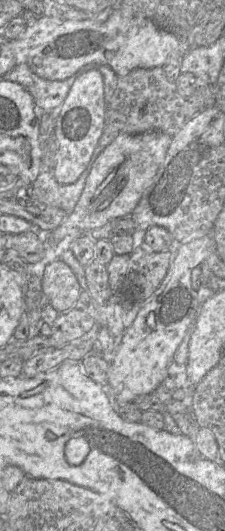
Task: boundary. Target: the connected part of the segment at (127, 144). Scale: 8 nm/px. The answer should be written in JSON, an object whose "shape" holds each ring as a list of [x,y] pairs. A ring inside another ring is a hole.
{"shape":[[[159,131],[117,136],[97,157],[72,213],[52,231],[40,230],[39,239],[46,245],[55,245],[67,234],[86,234],[110,220],[131,215],[163,163],[171,140],[172,136]]]}

